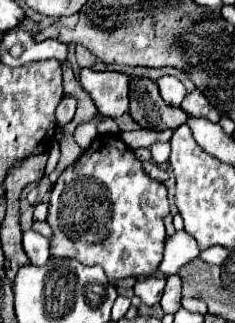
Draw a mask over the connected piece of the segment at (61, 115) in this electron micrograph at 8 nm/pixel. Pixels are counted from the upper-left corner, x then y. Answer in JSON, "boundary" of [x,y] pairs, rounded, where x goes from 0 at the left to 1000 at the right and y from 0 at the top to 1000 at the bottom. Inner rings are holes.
{"boundary":[[[272,300],[238,337],[238,387],[247,393],[272,393],[281,381],[306,375],[315,362],[315,344],[323,344],[323,307],[315,300]]]}

